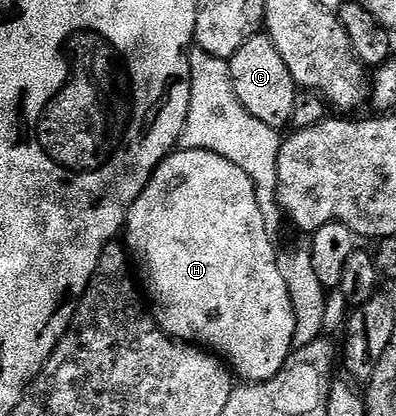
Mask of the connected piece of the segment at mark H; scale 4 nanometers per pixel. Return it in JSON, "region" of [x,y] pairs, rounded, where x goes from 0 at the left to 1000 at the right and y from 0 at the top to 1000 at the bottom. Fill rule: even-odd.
{"region":[[[439,361],[394,401],[376,430],[376,442],[361,454],[361,464],[351,464],[346,481],[326,498],[326,519],[316,526],[311,548],[311,575],[328,606],[348,603],[366,620],[366,661],[376,668],[376,719],[386,726],[381,757],[396,784],[419,805],[434,805],[439,815],[470,825],[505,827],[518,839],[535,839],[576,875],[586,899],[619,921],[662,921],[694,906],[694,897],[705,897],[705,887],[715,887],[715,877],[740,844],[737,800],[745,791],[745,757],[737,748],[735,719],[727,714],[725,685],[715,680],[712,659],[705,656],[699,635],[705,603],[699,594],[689,596],[692,567],[679,565],[664,536],[654,493],[644,483],[644,454],[624,425],[624,416],[614,416],[614,406],[604,406],[604,397],[583,397],[583,387],[530,363]]]}

